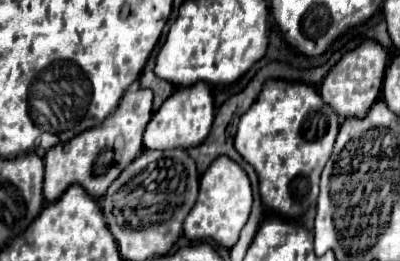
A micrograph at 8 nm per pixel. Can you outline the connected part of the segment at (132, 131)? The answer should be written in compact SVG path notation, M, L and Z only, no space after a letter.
M127 90L117 110L101 126L81 132L67 144L53 146L45 154L45 200L55 202L71 184L83 186L91 198L101 198L111 186L111 182L117 178L117 174L121 174L121 170L125 170L125 166L129 166L129 162L133 162L133 158L137 158L143 152L143 132L153 114L151 102L151 90Z

